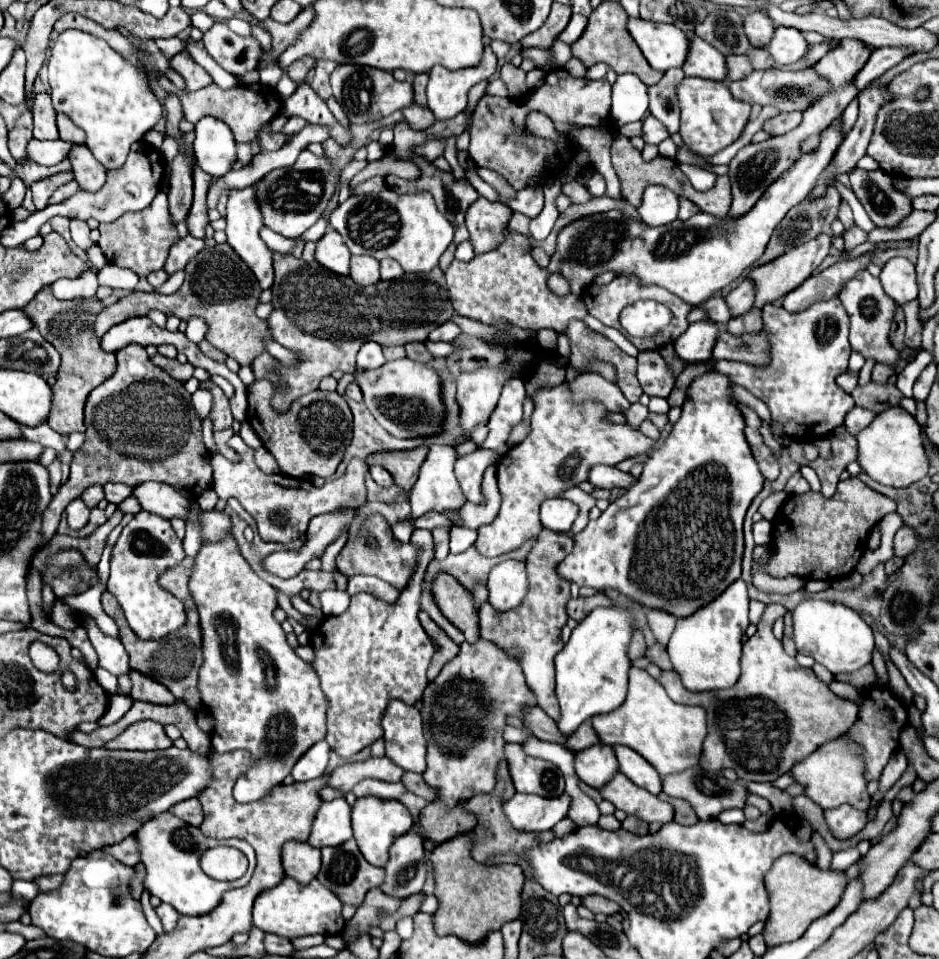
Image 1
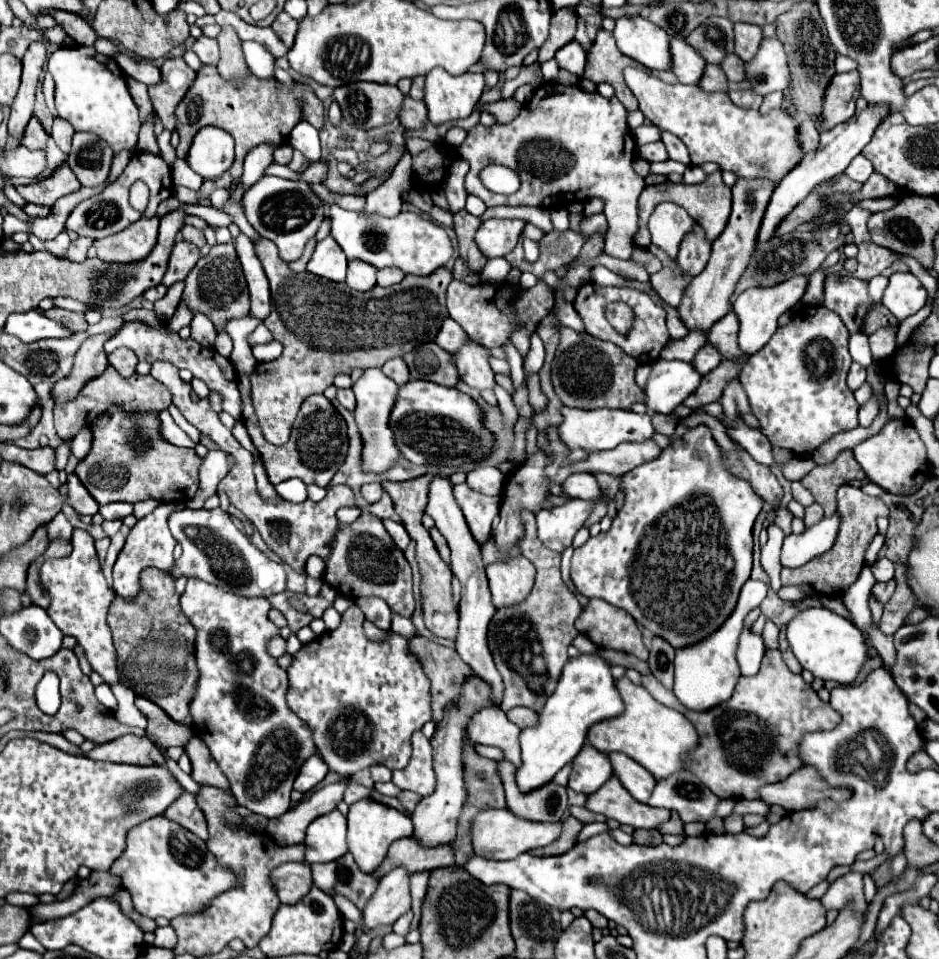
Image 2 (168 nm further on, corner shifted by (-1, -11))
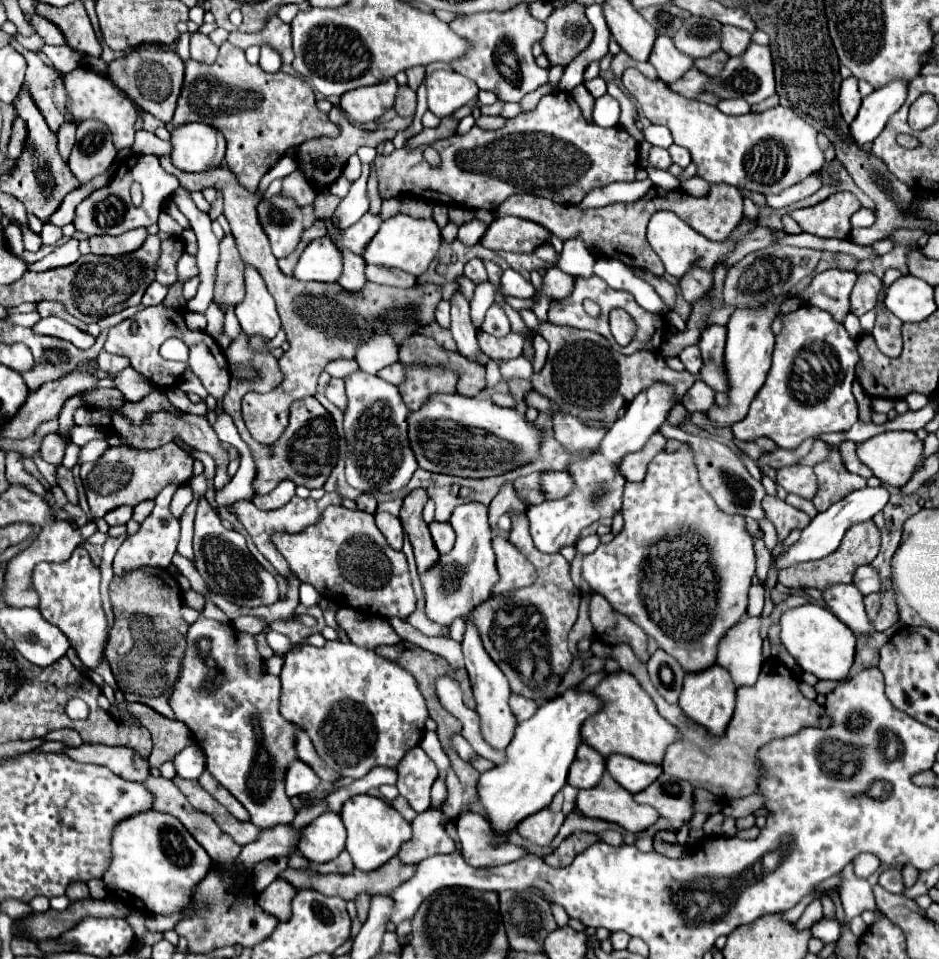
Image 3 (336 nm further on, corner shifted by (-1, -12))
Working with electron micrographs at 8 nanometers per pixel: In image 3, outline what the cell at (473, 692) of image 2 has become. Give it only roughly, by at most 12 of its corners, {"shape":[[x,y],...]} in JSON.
{"shape":[[442,806],[420,812],[398,852],[406,864],[454,852]]}

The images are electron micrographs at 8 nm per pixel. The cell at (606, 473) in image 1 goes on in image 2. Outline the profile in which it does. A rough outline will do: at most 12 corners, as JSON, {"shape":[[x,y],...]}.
{"shape":[[574,473],[560,487],[566,497],[594,499],[600,485],[590,473]]}

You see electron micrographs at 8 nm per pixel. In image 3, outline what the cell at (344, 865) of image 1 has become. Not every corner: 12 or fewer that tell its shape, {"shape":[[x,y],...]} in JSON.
{"shape":[[346,850],[338,858],[316,866],[318,874],[350,874],[352,858]]}

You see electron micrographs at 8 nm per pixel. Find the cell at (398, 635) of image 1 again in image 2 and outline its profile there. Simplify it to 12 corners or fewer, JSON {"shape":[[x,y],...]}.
{"shape":[[352,605],[292,655],[288,707],[346,777],[432,719],[408,639]]}

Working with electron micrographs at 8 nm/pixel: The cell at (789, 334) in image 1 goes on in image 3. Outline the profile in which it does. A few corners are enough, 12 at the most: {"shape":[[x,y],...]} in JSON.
{"shape":[[816,306],[784,314],[738,440],[858,422],[856,342]]}

